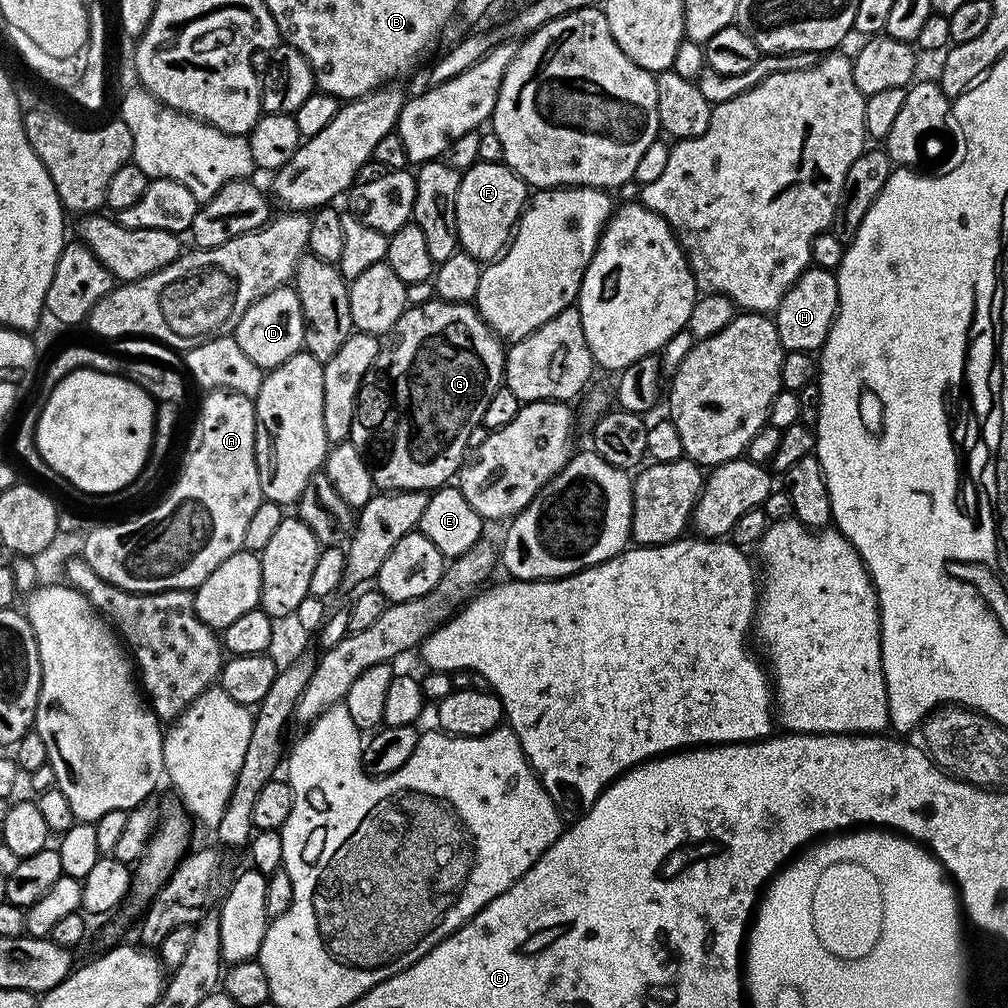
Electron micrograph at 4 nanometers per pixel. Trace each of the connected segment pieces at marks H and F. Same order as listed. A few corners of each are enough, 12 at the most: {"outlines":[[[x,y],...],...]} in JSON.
{"outlines":[[[809,266],[774,313],[785,352],[819,353],[839,305],[835,271]],[[507,164],[462,173],[460,248],[491,262],[508,247],[529,185]]]}

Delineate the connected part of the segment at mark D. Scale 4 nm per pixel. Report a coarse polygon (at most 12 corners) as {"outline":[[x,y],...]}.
{"outline":[[296,289],[258,297],[234,337],[271,370],[303,349]]}

